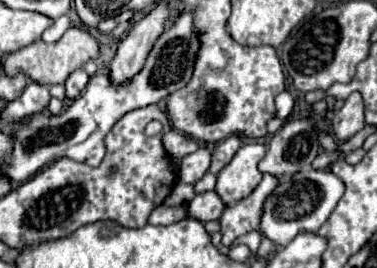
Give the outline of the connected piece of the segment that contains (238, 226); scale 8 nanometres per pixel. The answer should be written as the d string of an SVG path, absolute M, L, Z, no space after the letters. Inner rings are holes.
M265 174L259 186L241 202L235 202L225 208L225 214L221 214L219 224L221 224L221 244L231 246L231 242L259 226L259 216L263 210L265 198L273 192L277 186L277 178Z

